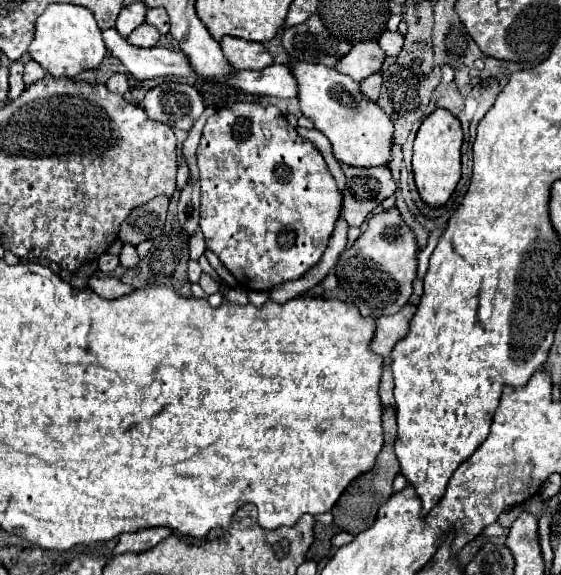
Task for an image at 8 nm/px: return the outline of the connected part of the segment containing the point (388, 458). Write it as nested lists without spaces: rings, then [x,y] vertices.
[[[384,407],[384,413],[382,413],[382,427],[384,427],[384,447],[382,451],[378,453],[378,459],[376,459],[376,465],[374,469],[370,469],[368,473],[356,477],[348,487],[346,491],[340,495],[340,499],[336,501],[336,505],[332,507],[332,515],[334,515],[334,525],[338,525],[340,529],[352,533],[352,535],[358,535],[362,533],[364,529],[368,529],[372,523],[374,523],[374,517],[380,509],[380,505],[384,505],[390,495],[394,493],[392,491],[392,479],[398,475],[400,467],[398,467],[398,461],[396,461],[396,455],[394,455],[394,439],[396,439],[396,409],[392,407]]]

